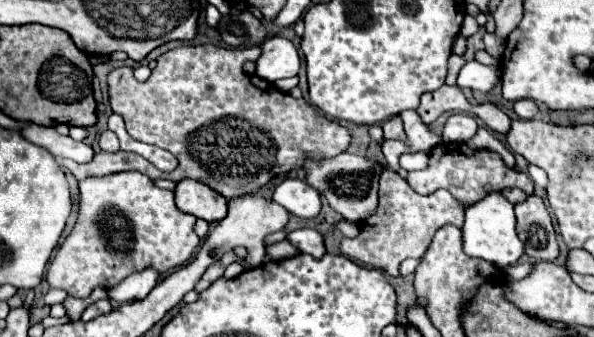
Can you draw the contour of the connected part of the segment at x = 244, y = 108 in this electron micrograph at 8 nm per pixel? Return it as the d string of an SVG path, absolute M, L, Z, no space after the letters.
M214 44L180 46L158 58L158 66L152 70L152 76L146 82L138 82L132 74L132 68L126 68L126 66L116 68L108 74L110 106L116 114L124 118L126 130L132 132L132 138L140 142L148 142L164 150L170 150L178 158L176 170L160 172L158 168L150 166L150 162L146 162L144 158L134 158L134 154L130 152L108 154L104 151L95 154L88 164L76 164L66 160L62 162L62 166L66 166L76 176L76 180L82 180L88 176L106 176L106 174L126 172L126 170L138 170L152 180L166 178L166 180L178 182L182 178L194 178L230 200L234 196L240 196L242 192L256 192L278 174L286 174L290 170L302 168L304 166L302 162L306 158L324 160L344 152L350 144L350 134L344 126L322 116L306 100L296 100L290 94L280 92L268 80L244 74L244 63L247 61L255 63L260 54L259 46L244 49L220 48Z

